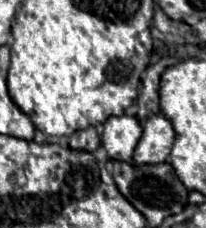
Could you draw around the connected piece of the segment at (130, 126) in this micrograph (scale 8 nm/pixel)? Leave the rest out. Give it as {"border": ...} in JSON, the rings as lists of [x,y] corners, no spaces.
{"border":[[[112,116],[102,126],[102,148],[110,160],[130,162],[142,128],[134,116]]]}

